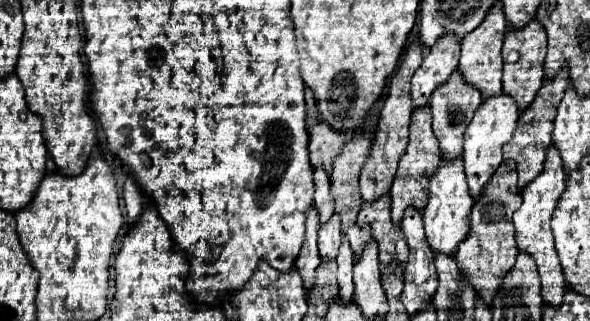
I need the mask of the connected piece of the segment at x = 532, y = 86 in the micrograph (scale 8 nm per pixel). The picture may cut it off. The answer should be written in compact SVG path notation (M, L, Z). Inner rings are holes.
M533 18L527 26L519 28L519 30L511 30L505 34L503 40L503 92L511 94L519 106L519 110L525 110L537 90L541 88L543 82L543 60L545 60L545 30L543 26L537 22L537 18Z

